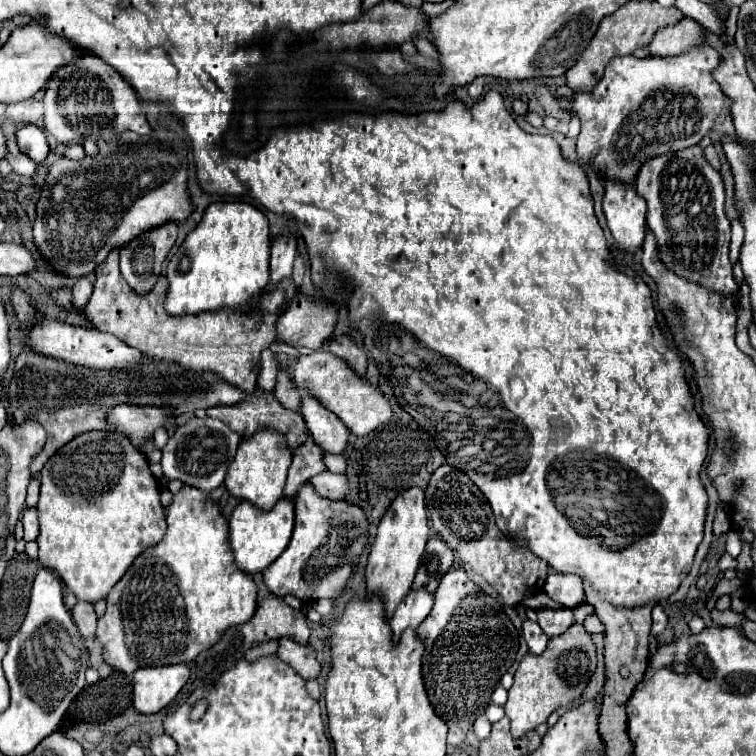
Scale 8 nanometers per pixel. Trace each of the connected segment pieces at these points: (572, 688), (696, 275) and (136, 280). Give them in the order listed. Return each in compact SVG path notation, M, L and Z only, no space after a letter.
M572 624L566 634L552 638L542 656L526 654L514 674L514 684L508 690L506 716L510 718L510 732L514 738L522 738L536 726L544 724L552 712L572 704L586 690L590 676L596 670L596 648L582 624Z
M700 146L646 162L636 178L636 192L648 204L648 228L656 238L658 256L666 270L722 296L740 290L728 256L730 224L724 214L724 180L706 162Z
M166 222L120 248L120 272L134 292L146 294L154 288L162 262L176 242L176 232L176 222Z

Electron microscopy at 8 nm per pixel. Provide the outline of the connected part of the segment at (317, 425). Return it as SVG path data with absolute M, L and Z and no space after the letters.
M304 398L302 402L302 416L306 420L306 426L314 438L314 442L328 454L342 454L348 446L350 432L342 426L330 410L324 406L318 406L314 398Z

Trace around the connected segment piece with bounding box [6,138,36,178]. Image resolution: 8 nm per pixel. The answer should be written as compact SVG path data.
M8 138L8 162L12 166L12 170L24 178L30 178L36 172L36 164L30 162L30 158L26 158L26 154L22 154L14 142L14 138Z

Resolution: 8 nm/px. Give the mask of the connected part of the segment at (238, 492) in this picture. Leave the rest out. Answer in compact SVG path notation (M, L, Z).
M258 430L252 438L240 442L236 458L226 474L224 486L238 500L246 500L260 510L270 510L278 502L278 498L282 498L282 488L286 482L286 472L290 462L292 454L286 446L284 436L274 430Z

